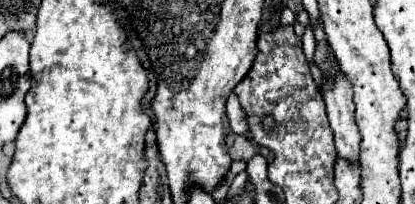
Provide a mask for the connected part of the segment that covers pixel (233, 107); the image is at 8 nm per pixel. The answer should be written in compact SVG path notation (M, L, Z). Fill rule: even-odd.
M231 93L231 95L229 95L229 101L227 101L227 117L229 117L229 123L231 123L231 131L233 131L233 133L237 133L237 135L241 135L241 137L247 137L253 145L257 145L257 143L253 141L253 137L249 135L249 129L247 129L249 123L245 121L247 115L245 115L245 111L241 109L239 99L237 99L235 93Z

